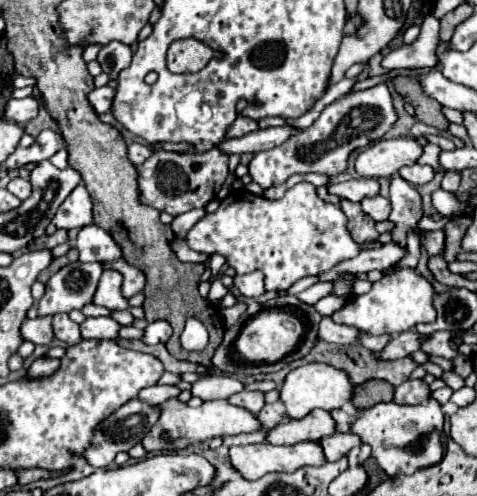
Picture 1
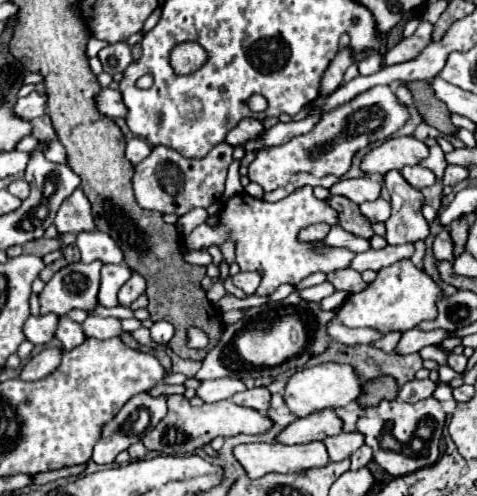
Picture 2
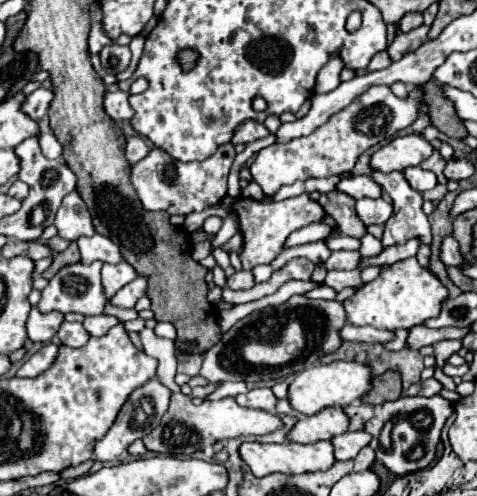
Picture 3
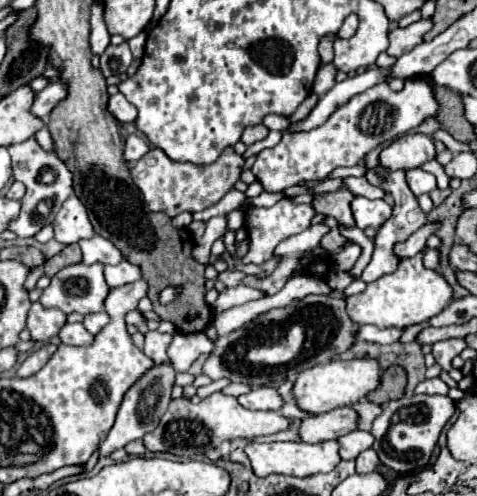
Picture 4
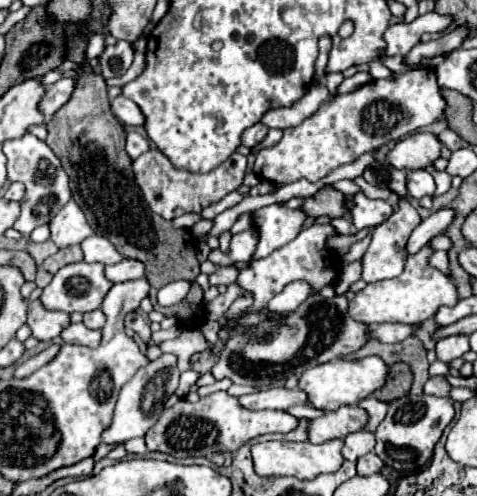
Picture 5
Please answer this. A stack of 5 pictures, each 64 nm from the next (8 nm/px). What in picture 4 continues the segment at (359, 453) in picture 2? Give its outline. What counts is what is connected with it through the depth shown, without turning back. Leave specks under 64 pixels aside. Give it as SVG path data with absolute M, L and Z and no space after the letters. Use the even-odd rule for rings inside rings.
M364 450L358 458L356 458L356 472L358 474L370 474L376 470L376 466L380 464L378 456L374 450Z

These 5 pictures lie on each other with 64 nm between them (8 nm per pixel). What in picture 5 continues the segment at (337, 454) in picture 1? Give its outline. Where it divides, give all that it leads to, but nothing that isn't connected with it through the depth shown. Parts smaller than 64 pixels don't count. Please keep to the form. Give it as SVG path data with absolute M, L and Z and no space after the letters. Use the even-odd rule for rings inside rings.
M360 430L360 432L354 432L354 434L348 434L344 438L344 448L342 448L342 454L346 460L358 460L360 456L372 452L376 446L376 436L372 432L366 432L366 430Z

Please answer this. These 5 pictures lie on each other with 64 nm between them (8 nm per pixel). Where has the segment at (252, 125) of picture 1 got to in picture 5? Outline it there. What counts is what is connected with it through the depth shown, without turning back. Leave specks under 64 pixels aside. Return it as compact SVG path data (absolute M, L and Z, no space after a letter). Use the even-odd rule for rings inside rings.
M258 122L258 124L254 124L252 128L246 128L246 130L244 130L244 134L242 134L242 144L244 144L246 148L252 148L252 146L260 144L260 142L266 138L266 134L268 134L268 128L266 128L262 122Z

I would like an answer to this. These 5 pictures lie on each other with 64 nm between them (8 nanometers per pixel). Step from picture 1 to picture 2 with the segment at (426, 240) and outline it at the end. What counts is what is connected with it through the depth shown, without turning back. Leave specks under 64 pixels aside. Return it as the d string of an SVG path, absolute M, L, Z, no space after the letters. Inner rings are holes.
M442 230L442 232L434 238L434 258L436 258L436 260L448 260L448 262L454 262L452 238L448 236L448 230Z

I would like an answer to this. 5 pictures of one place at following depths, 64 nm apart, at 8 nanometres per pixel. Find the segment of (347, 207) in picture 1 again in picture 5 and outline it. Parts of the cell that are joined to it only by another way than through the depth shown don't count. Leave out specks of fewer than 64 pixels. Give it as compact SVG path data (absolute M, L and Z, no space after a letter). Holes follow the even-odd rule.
M324 186L314 196L306 198L304 204L300 206L300 210L304 210L306 216L312 216L312 218L318 218L322 214L326 214L330 218L346 216L344 214L344 208L342 208L342 200L344 200L344 194L342 192L338 192L332 186Z

